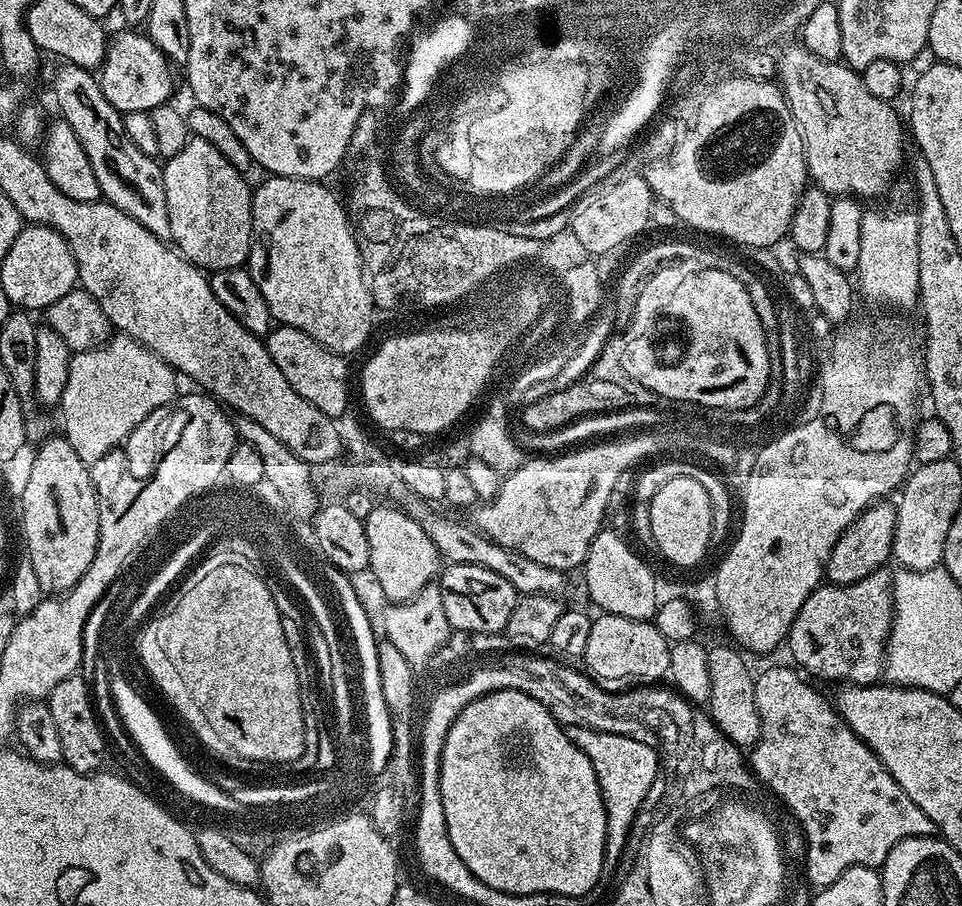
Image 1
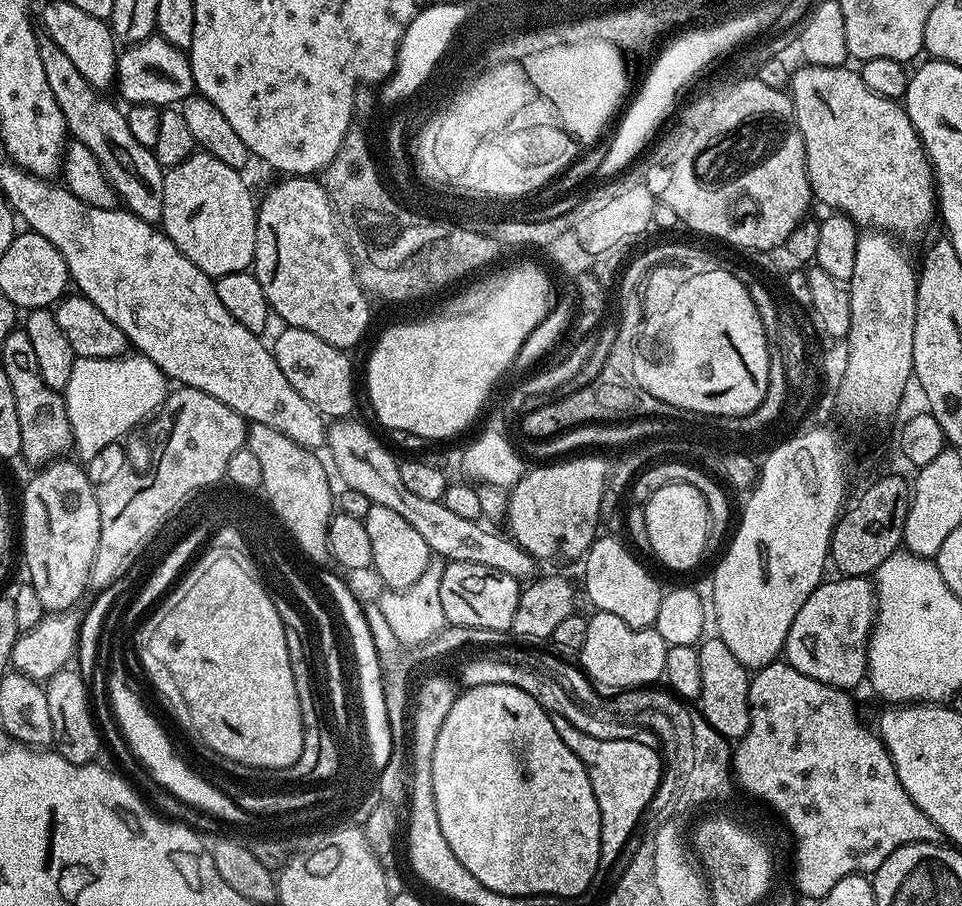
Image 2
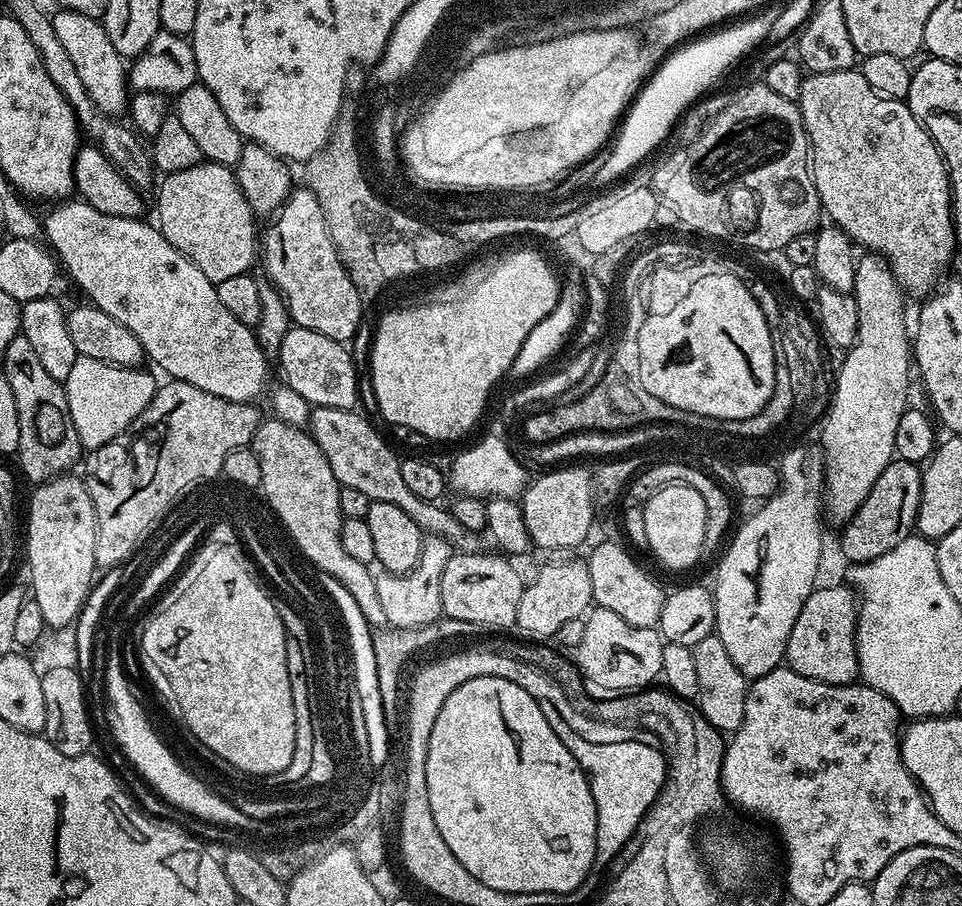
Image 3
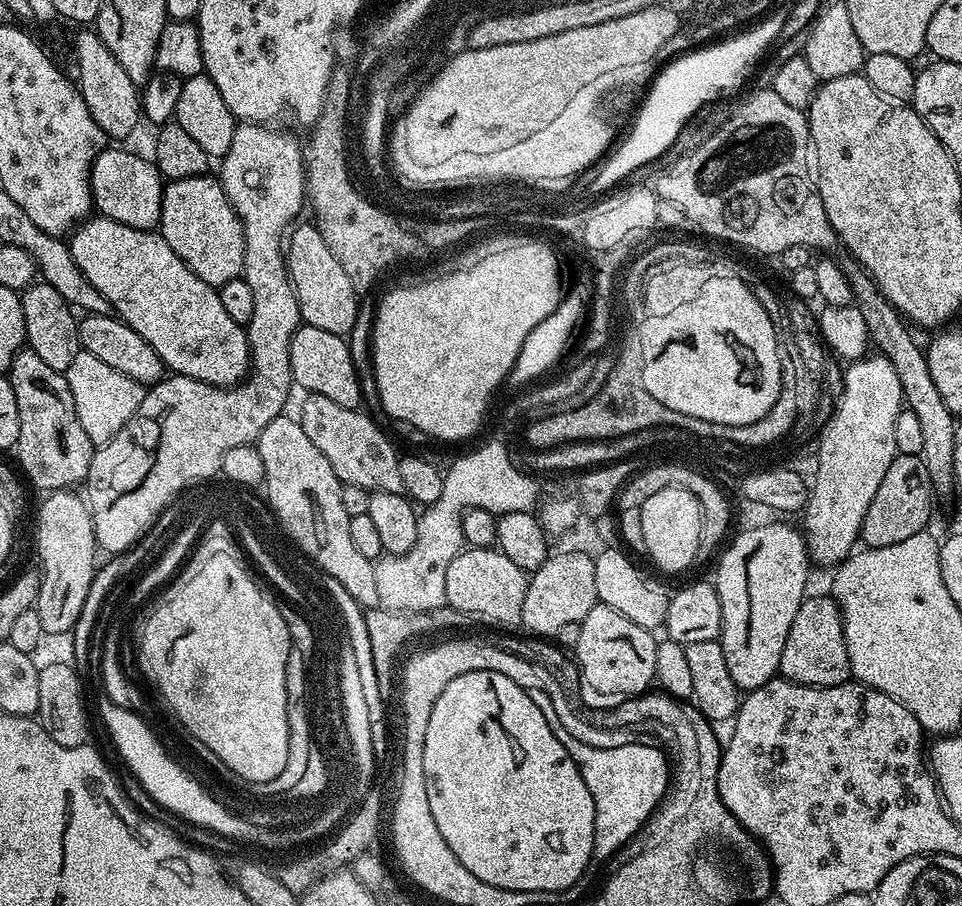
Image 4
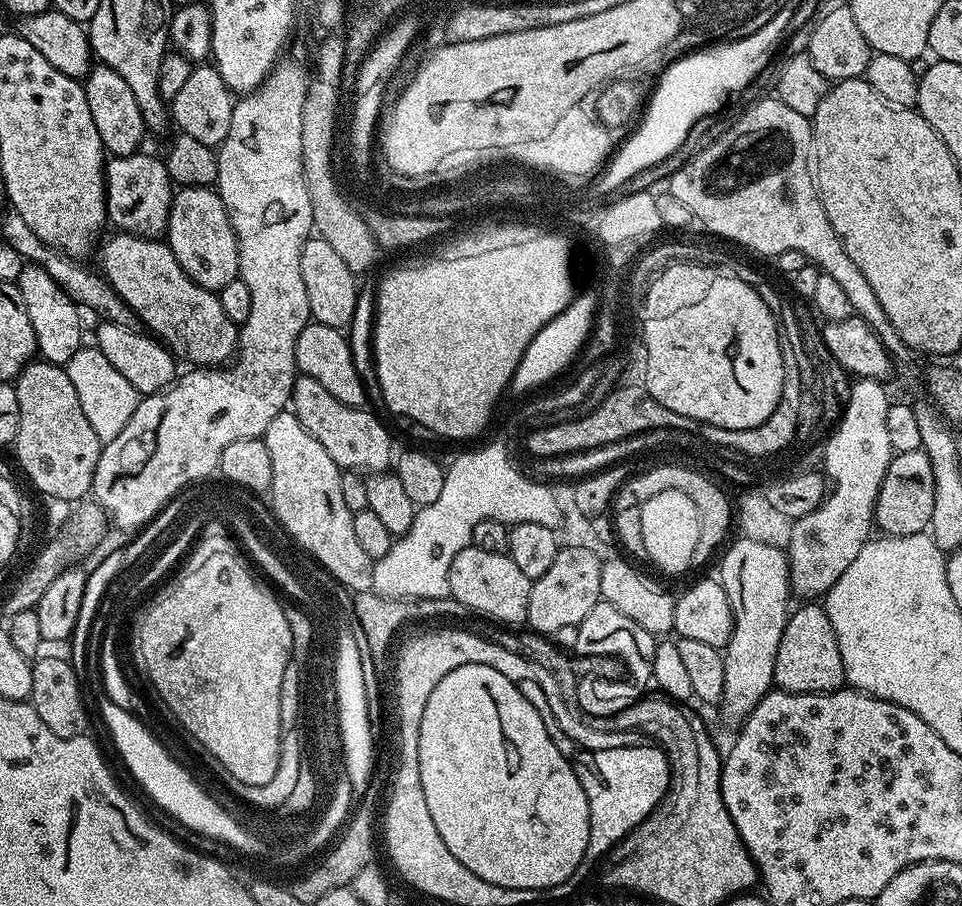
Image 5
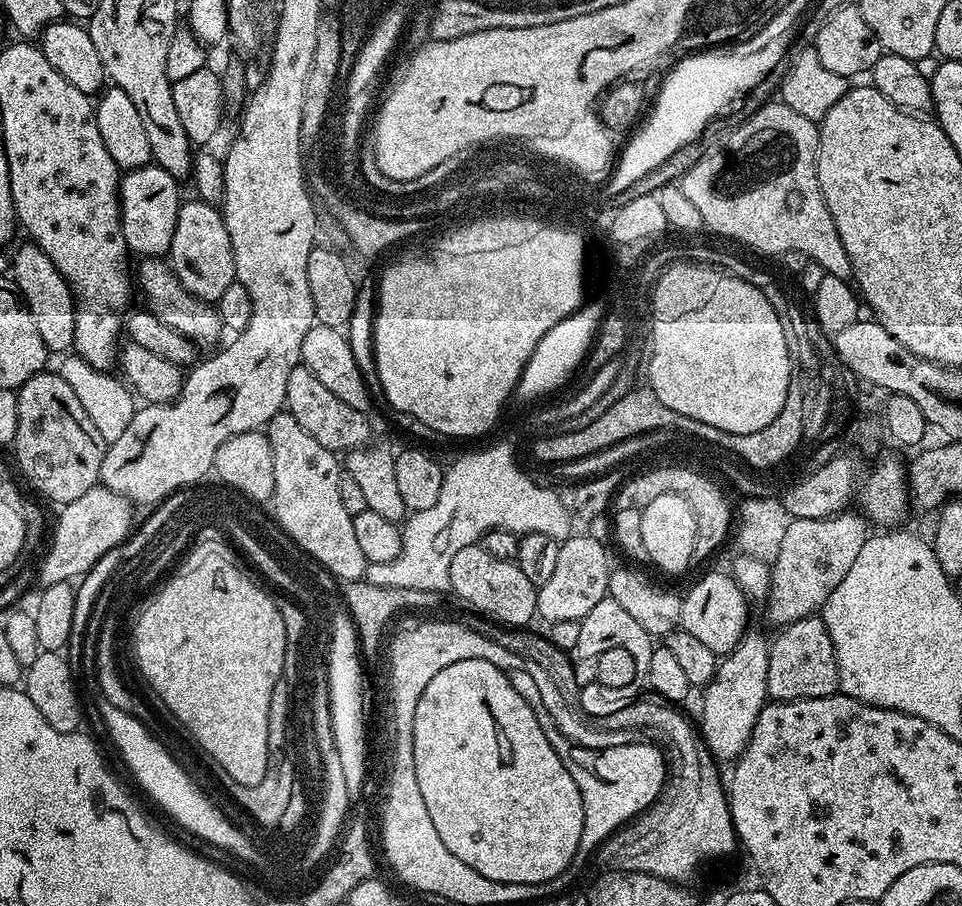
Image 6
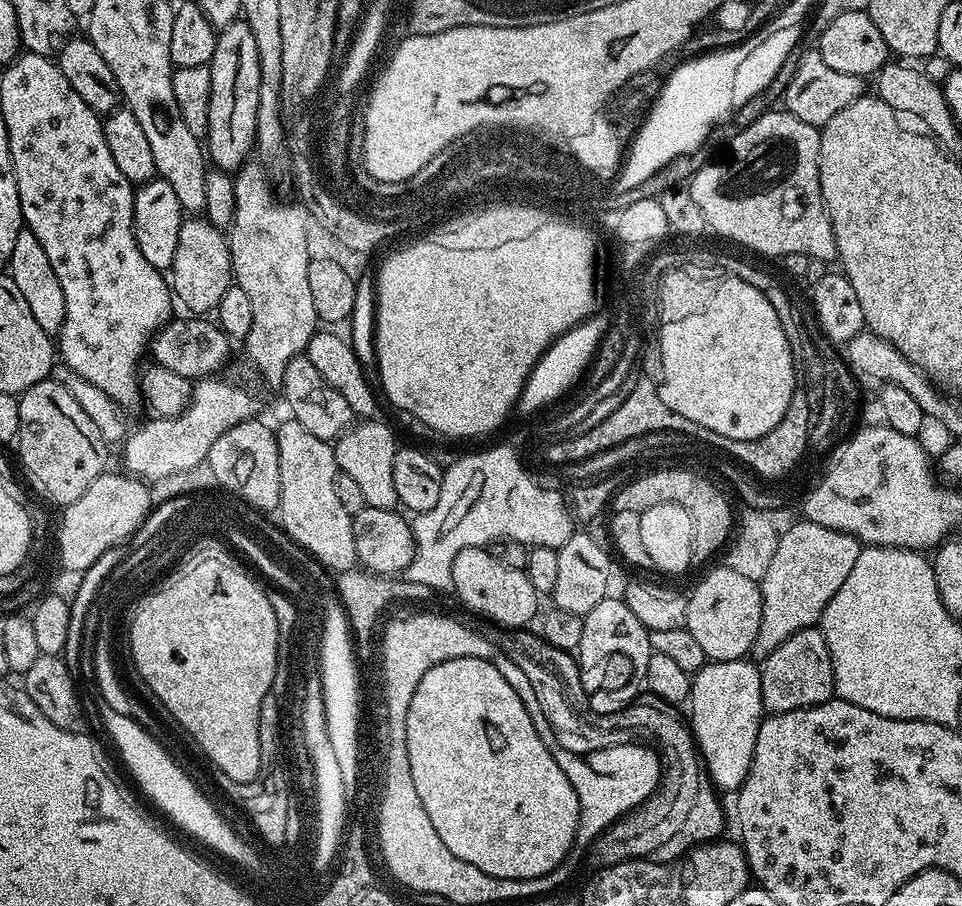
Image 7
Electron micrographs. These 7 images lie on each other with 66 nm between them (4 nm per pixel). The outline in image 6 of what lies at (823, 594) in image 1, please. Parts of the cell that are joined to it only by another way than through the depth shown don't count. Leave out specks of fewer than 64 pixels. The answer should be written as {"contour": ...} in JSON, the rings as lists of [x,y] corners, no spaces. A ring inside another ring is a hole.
{"contour":[[[819,615],[807,616],[793,624],[785,624],[776,637],[771,637],[768,650],[766,686],[773,701],[805,700],[835,696],[840,692],[838,662],[834,642]]]}

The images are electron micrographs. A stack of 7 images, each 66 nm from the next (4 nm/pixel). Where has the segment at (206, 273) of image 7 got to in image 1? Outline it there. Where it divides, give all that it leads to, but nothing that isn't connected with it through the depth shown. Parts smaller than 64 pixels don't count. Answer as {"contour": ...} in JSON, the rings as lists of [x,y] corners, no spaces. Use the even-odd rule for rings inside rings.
{"contour":[[[189,135],[186,146],[182,146],[182,150],[178,150],[178,154],[167,157],[163,161],[164,169],[164,185],[166,186],[166,210],[170,213],[170,234],[172,235],[171,243],[181,256],[186,257],[188,261],[196,265],[197,268],[205,273],[211,274],[218,270],[230,270],[231,268],[242,268],[248,263],[248,255],[250,254],[250,246],[252,245],[252,193],[253,189],[248,188],[245,173],[240,172],[234,166],[230,166],[230,162],[226,162],[226,158],[222,158],[220,151],[215,146],[210,146],[210,142],[206,142],[206,138]]]}

